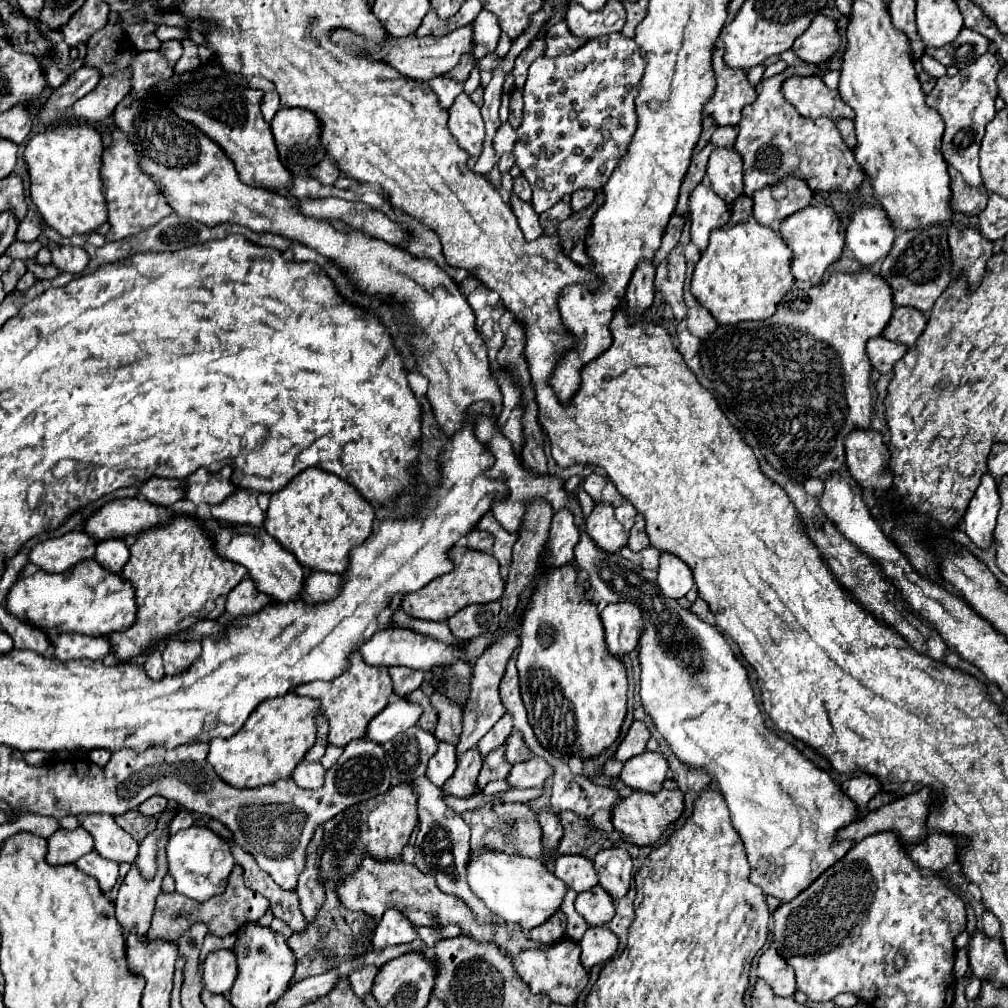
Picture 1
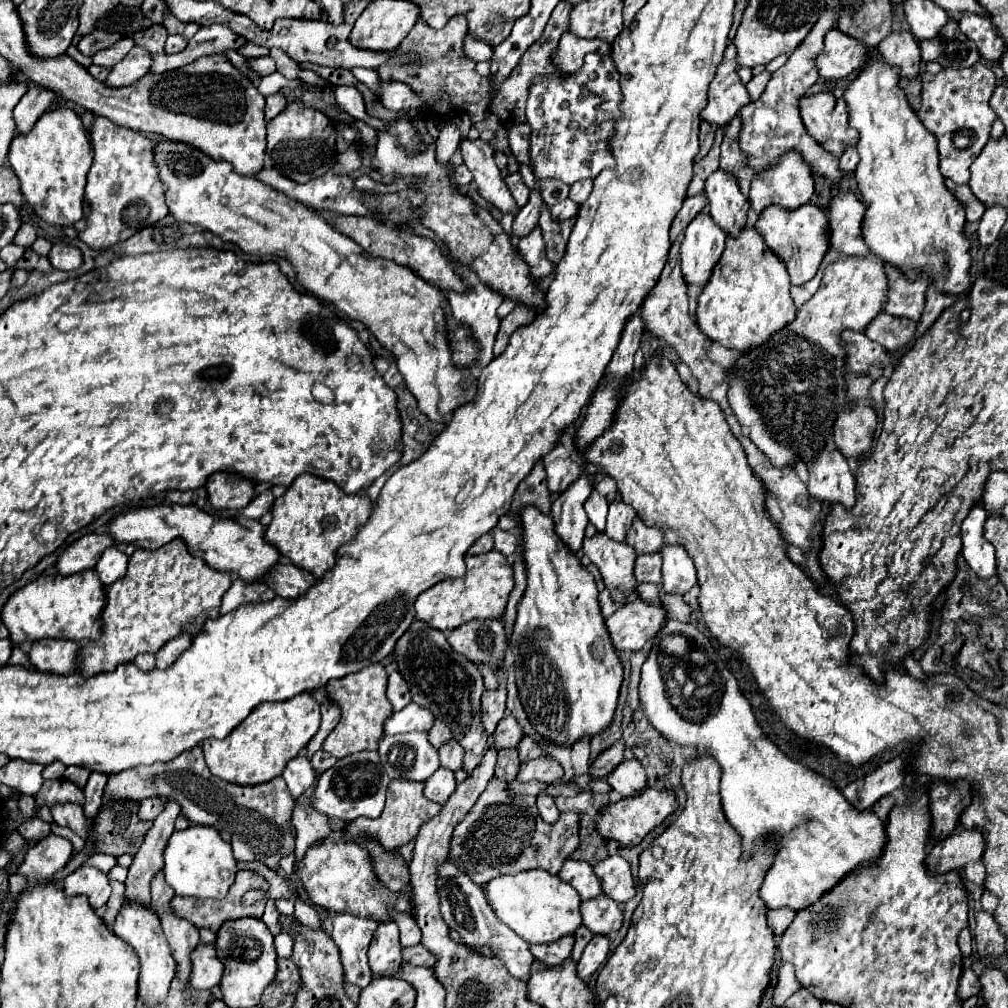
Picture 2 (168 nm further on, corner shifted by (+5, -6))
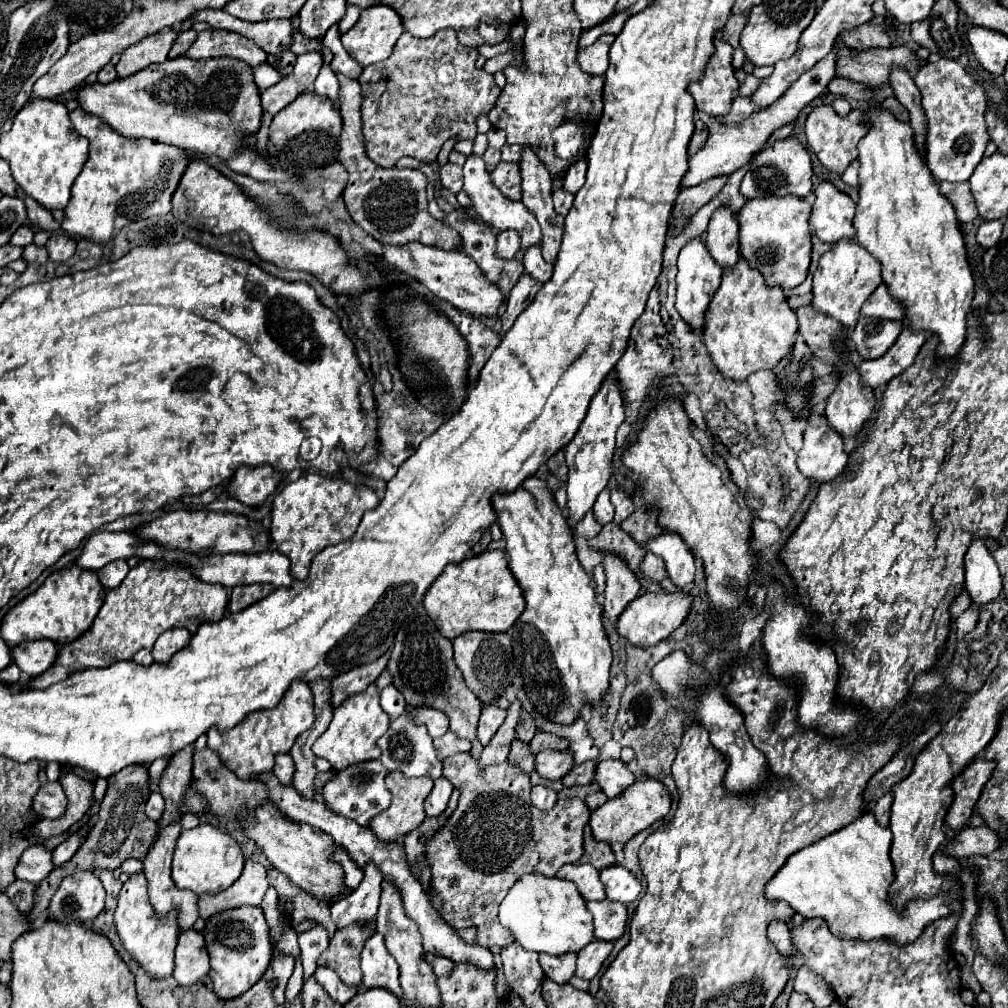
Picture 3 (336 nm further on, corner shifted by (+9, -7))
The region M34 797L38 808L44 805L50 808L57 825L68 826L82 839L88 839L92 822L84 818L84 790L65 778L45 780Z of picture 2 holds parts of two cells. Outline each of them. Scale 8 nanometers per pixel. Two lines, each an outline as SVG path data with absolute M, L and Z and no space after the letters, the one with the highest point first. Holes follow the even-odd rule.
M65 778L62 779L54 779L52 781L44 781L43 785L41 787L41 790L39 790L38 793L34 796L36 801L36 806L38 808L43 807L46 805L46 807L53 807L53 805L56 805L56 803L77 803L79 805L84 805L84 790L81 790L80 787L77 787L77 785L74 785L71 781L68 781Z
M68 802L56 803L56 805L50 807L50 810L51 815L53 815L53 821L57 825L68 826L82 839L88 839L92 822L88 822L88 819L84 818L82 805Z

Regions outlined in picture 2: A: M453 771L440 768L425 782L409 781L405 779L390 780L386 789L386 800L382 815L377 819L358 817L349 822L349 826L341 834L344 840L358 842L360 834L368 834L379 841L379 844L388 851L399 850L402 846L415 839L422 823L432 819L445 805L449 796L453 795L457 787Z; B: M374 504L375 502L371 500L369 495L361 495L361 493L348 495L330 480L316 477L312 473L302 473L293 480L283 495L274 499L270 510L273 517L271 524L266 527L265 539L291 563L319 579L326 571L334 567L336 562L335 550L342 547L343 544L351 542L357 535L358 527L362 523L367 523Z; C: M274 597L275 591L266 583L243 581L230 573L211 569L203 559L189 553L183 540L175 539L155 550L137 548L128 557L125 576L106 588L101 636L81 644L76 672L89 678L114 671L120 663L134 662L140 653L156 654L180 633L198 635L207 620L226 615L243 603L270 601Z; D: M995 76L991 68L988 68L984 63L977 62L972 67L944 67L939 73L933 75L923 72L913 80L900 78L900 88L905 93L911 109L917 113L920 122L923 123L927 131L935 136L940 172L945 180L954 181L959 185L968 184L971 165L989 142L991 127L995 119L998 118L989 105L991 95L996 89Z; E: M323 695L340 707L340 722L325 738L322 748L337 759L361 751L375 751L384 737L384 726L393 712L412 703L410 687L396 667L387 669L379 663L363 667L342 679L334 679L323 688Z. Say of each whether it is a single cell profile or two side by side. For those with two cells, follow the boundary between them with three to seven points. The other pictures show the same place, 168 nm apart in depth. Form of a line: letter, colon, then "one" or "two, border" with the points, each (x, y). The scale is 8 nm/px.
A: two, border (424, 782), (423, 793), (431, 801), (441, 805)
B: one
C: two, border (233, 577), (230, 586), (222, 594), (220, 614)
D: two, border (919, 77), (921, 102), (916, 112)
E: two, border (389, 669), (387, 672), (385, 695), (394, 711)

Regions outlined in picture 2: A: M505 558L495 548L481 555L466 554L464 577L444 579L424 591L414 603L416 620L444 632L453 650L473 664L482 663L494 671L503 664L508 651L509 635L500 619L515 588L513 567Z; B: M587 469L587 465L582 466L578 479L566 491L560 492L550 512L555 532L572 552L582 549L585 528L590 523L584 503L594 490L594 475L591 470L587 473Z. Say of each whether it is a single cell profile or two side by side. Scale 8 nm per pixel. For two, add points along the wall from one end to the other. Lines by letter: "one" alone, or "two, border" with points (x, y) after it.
A: two, border (499, 619), (472, 619), (445, 633)
B: one

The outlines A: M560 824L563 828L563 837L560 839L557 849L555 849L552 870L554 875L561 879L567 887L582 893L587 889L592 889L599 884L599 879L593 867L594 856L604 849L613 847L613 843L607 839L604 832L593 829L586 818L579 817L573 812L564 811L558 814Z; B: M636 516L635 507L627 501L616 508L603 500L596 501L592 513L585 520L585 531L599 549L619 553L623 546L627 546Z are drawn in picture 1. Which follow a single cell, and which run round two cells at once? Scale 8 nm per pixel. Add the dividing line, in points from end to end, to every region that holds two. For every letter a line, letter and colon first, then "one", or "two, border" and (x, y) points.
A: two, border (555, 855), (579, 854), (592, 860)
B: two, border (615, 508), (615, 519), (628, 532)

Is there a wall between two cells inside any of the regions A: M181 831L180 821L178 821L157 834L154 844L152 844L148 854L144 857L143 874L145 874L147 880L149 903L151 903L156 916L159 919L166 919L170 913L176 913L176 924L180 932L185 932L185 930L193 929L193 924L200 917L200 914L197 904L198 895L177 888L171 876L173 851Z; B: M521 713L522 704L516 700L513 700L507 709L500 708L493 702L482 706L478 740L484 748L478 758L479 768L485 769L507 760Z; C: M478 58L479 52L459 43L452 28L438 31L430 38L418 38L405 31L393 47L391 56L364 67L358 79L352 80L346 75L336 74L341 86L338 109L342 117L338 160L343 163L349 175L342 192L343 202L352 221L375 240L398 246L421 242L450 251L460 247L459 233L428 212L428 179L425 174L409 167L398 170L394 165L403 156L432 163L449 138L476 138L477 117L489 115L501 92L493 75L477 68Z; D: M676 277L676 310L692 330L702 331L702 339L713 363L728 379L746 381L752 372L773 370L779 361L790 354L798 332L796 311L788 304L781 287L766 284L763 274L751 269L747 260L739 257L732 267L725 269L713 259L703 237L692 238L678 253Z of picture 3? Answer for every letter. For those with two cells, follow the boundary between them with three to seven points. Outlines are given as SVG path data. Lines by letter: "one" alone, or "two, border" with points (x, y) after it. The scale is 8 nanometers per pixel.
A: one
B: two, border (506, 709), (502, 723), (484, 747)
C: two, border (358, 79), (361, 96), (361, 134), (365, 153), (375, 163), (383, 167), (393, 167)
D: two, border (724, 269), (720, 278), (720, 284), (704, 311), (702, 330)

